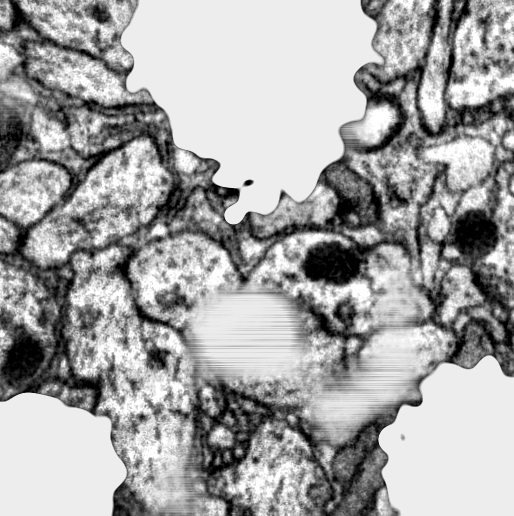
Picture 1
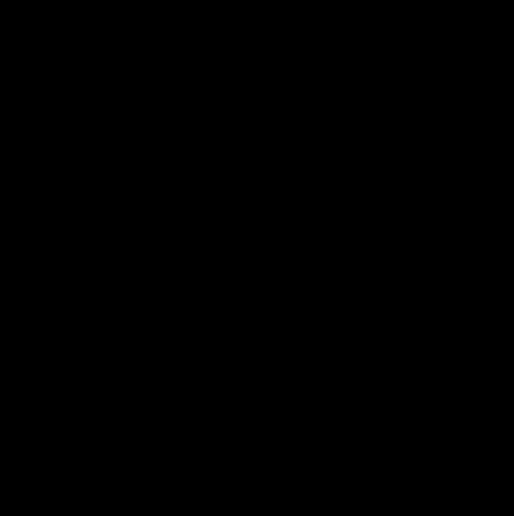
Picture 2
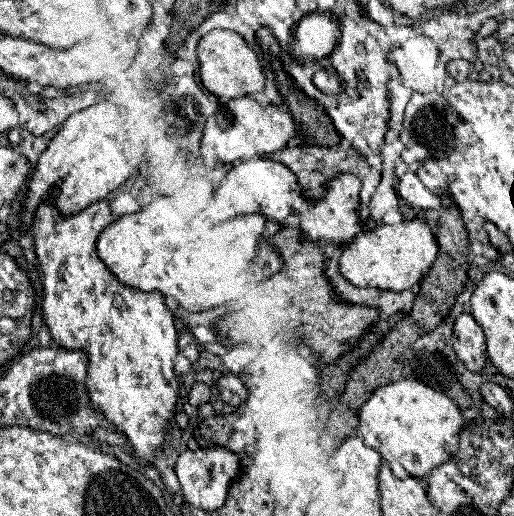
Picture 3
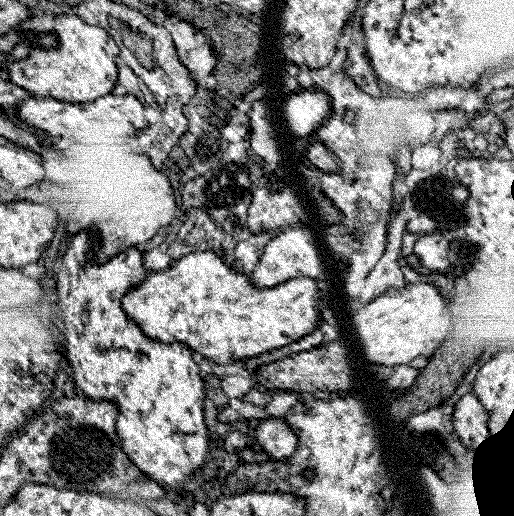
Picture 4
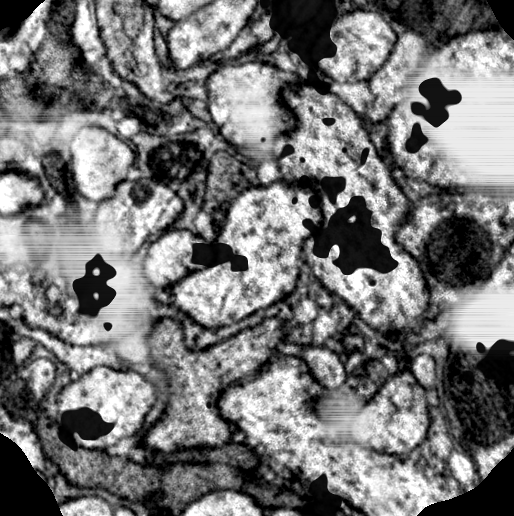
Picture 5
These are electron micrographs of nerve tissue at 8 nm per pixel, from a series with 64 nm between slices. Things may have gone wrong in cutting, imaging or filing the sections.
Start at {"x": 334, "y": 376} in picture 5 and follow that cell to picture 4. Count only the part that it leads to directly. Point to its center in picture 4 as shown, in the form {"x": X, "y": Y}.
{"x": 276, "y": 438}

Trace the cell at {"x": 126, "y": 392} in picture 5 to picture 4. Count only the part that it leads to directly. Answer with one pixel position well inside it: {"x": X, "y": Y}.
{"x": 395, "y": 329}

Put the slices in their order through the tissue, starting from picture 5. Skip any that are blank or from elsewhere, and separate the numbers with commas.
5, 4, 3, 1

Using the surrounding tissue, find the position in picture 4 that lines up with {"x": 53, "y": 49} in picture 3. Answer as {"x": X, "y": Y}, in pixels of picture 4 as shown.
{"x": 75, "y": 104}

